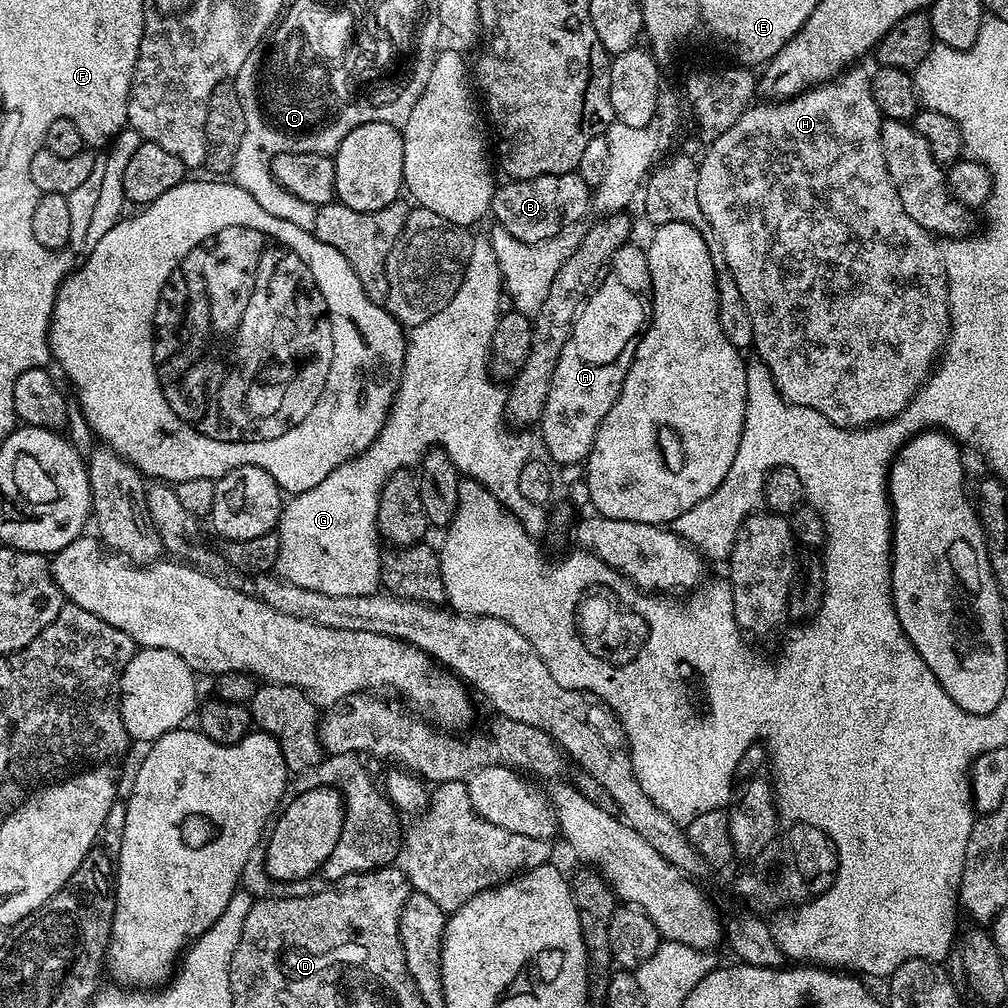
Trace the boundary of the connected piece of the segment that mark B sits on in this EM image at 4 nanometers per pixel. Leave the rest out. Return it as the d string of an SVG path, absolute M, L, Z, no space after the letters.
M577 171L539 176L529 180L509 179L504 183L501 183L492 195L491 219L496 219L495 223L499 227L505 228L510 234L514 234L514 238L527 244L537 244L546 238L554 238L556 234L562 234L567 228L579 225L581 223L579 220L590 212L590 189L586 182L582 182Z

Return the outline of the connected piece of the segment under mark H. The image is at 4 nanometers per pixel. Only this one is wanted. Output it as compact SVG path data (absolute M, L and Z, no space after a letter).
M853 66L835 76L834 79L827 80L825 84L818 84L807 88L805 92L799 92L792 100L753 103L752 107L742 114L742 118L738 118L738 122L734 122L734 126L730 126L730 130L726 130L707 145L708 153L705 154L704 161L701 159L698 164L698 206L702 206L702 214L706 214L706 222L710 222L710 226L714 226L714 234L718 234L718 238L722 242L722 254L726 254L726 266L730 266L730 274L734 274L734 282L738 286L738 294L742 294L742 302L750 314L750 322L754 322L752 343L755 355L770 370L774 386L780 391L784 400L798 406L806 406L810 410L818 410L818 414L822 414L840 428L871 428L872 425L881 424L882 421L894 418L899 414L911 402L918 389L927 382L928 377L932 375L941 359L944 345L948 342L948 329L952 326L948 309L948 279L944 269L944 259L940 253L941 245L937 243L932 233L927 232L922 226L918 226L918 222L914 222L910 218L910 214L906 214L902 210L898 190L894 190L894 182L890 182L890 170L886 170L886 158L882 158L881 123L882 117L878 110L878 102L874 102L874 94L872 93L871 75L867 71L864 73L860 66Z

